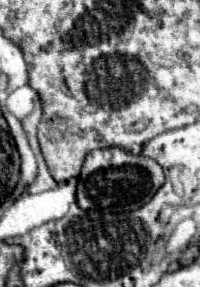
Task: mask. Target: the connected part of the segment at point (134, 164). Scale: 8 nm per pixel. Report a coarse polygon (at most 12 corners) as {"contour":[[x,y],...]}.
{"contour":[[122,148],[92,150],[78,180],[84,210],[130,212],[164,170]]}

